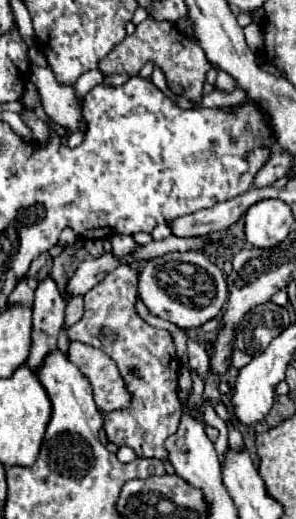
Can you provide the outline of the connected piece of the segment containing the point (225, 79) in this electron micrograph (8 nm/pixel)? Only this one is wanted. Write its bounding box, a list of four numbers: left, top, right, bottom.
[215,70,235,92]

